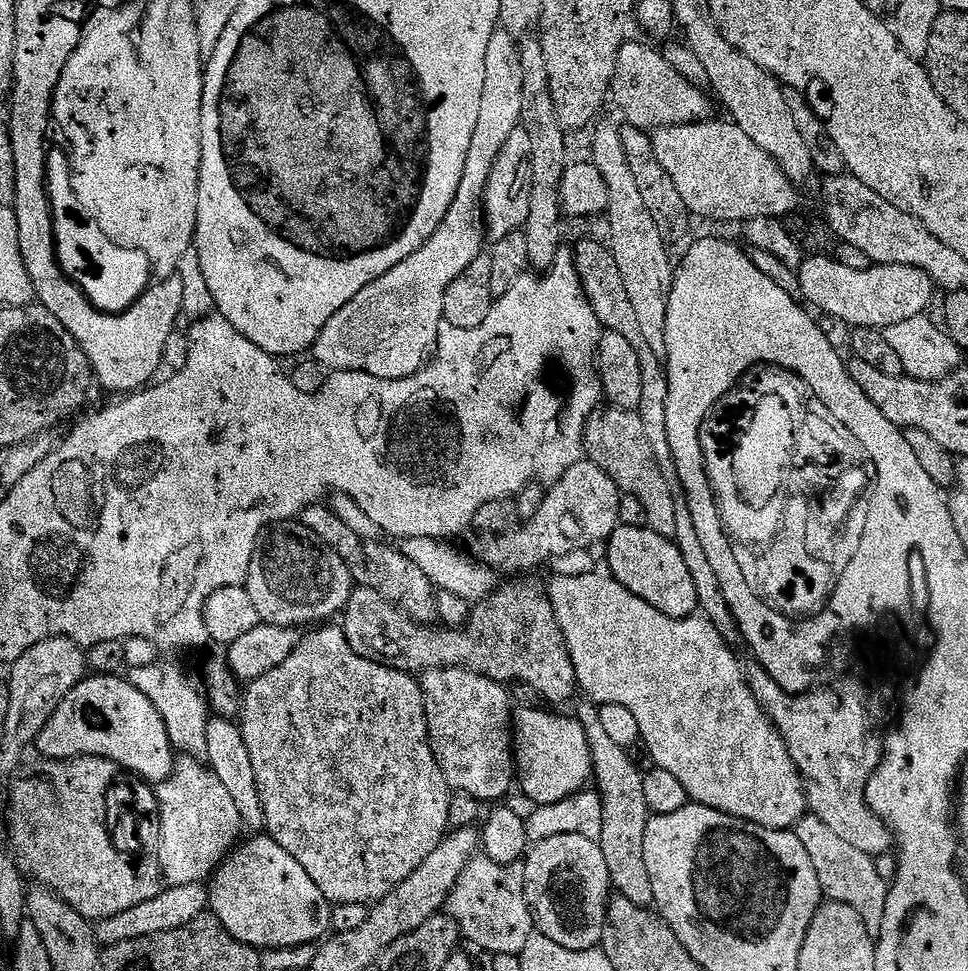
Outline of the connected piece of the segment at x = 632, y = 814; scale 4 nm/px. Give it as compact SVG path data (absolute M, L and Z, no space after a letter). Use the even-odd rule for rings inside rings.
M584 702L575 719L586 730L592 755L592 775L595 791L600 794L602 802L602 834L598 841L602 858L606 858L606 870L610 870L613 889L619 895L630 898L635 904L651 905L654 901L654 886L650 874L646 871L644 857L644 839L650 813L646 806L646 794L642 791L644 772L632 761L633 753L627 748L617 746L610 739L608 731L602 727L598 718L599 707L592 702Z

